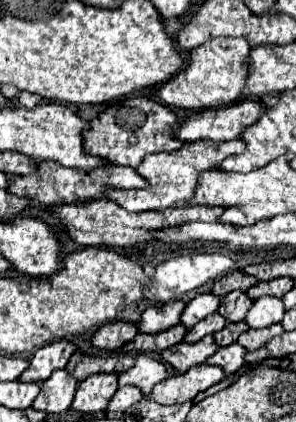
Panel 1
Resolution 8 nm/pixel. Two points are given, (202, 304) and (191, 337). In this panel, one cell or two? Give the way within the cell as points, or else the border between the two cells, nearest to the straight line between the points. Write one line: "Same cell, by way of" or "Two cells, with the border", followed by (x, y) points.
Two cells, with the border (186, 330), (192, 329), (199, 321), (217, 312)

